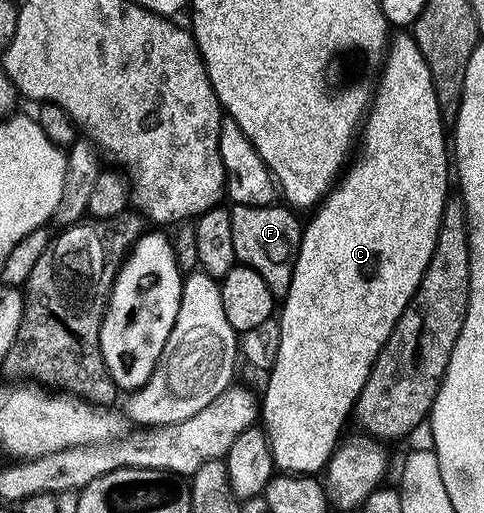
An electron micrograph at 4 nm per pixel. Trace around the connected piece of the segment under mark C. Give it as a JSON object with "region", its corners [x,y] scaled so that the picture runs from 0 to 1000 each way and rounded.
{"region":[[[820,66],[806,76],[800,99],[791,111],[791,131],[775,164],[771,201],[742,257],[742,294],[727,306],[725,318],[711,329],[709,341],[682,366],[671,388],[653,400],[638,437],[628,439],[622,456],[622,478],[610,511],[610,534],[601,542],[597,569],[585,581],[576,600],[576,630],[581,634],[581,665],[576,667],[574,698],[562,719],[552,725],[556,743],[548,749],[548,774],[535,780],[535,819],[548,836],[548,852],[556,858],[556,875],[564,887],[564,908],[581,924],[655,924],[678,906],[688,889],[688,877],[707,856],[705,832],[713,817],[723,817],[742,768],[767,729],[767,713],[791,682],[808,643],[816,643],[816,628],[833,612],[841,589],[857,573],[882,519],[890,511],[890,495],[903,478],[903,458],[911,439],[911,419],[919,415],[919,394],[930,388],[928,351],[932,359],[932,304],[924,294],[924,242],[911,222],[907,191],[899,191],[899,160],[860,78],[845,66]]]}

